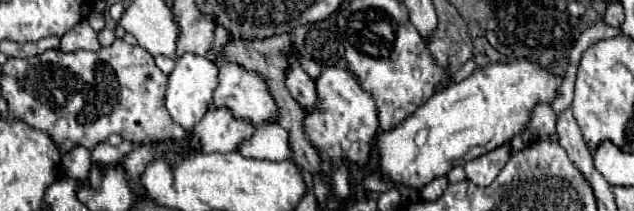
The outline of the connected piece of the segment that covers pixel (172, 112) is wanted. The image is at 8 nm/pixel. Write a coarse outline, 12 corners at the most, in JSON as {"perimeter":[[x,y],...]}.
{"perimeter":[[183,54],[165,108],[191,130],[207,114],[219,66]]}

